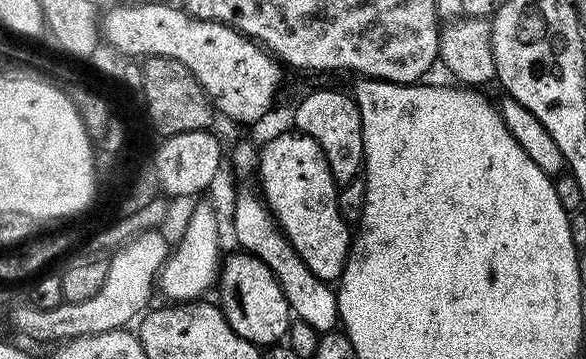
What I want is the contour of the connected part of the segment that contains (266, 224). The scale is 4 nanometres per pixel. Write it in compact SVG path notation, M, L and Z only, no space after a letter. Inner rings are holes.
M238 191L231 234L234 234L238 242L236 245L242 251L256 256L258 260L265 262L265 266L269 266L273 278L277 278L285 294L294 319L309 322L309 326L316 328L320 334L332 331L340 323L336 289L328 281L317 278L313 270L309 270L309 266L299 257L297 250L293 250L293 246L287 241L287 235L256 191Z

